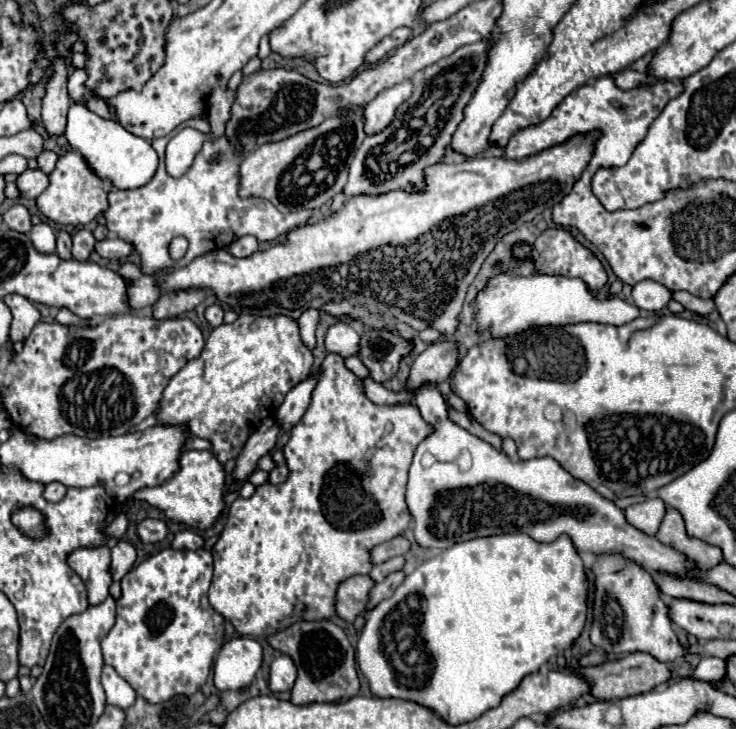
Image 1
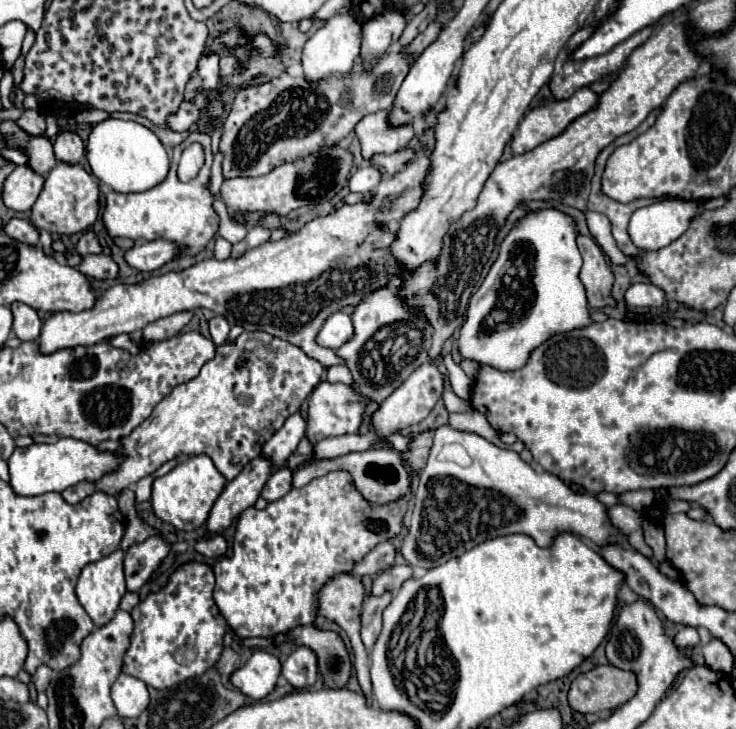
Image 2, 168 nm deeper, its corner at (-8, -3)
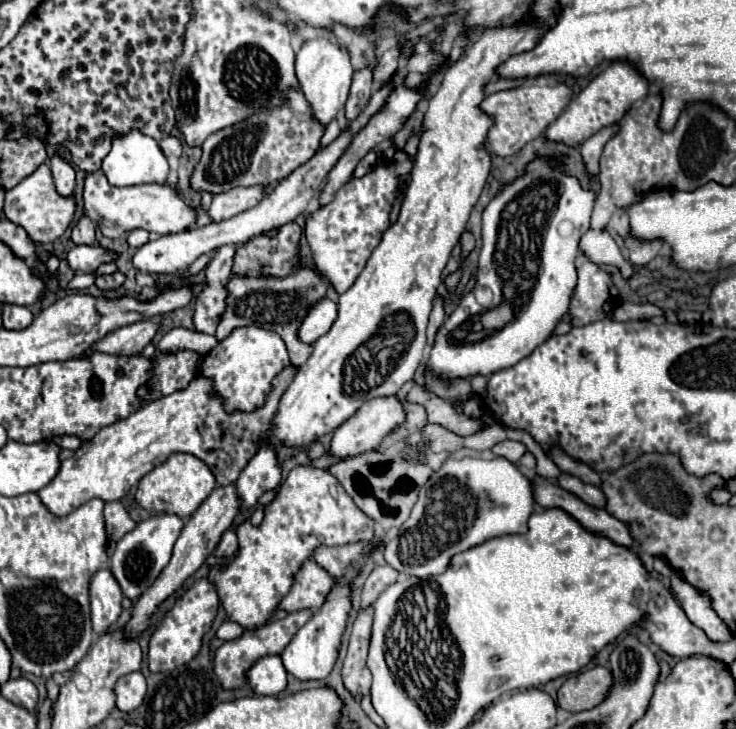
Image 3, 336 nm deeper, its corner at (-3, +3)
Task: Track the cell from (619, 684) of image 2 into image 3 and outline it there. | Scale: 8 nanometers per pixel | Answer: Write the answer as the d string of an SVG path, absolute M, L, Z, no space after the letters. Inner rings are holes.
M593 666L585 672L569 676L557 692L557 702L567 712L583 712L595 708L609 694L613 674L605 666Z

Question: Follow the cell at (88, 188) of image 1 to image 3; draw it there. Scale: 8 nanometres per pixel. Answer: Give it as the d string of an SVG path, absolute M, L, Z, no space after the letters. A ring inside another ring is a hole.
M45 162L31 176L27 176L23 182L19 182L15 188L5 192L3 212L11 222L21 224L27 230L29 238L35 240L35 244L51 244L53 240L63 236L63 232L69 228L69 224L75 216L75 196L63 198L55 190L55 180L53 180L51 168Z

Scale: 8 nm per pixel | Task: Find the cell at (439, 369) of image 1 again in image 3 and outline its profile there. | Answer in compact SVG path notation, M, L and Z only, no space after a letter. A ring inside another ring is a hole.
M391 394L391 398L371 398L371 402L365 402L347 422L343 422L343 426L339 426L339 430L335 430L331 442L331 454L337 458L345 458L345 456L355 456L365 450L377 448L389 432L403 426L405 416L407 410L395 394Z

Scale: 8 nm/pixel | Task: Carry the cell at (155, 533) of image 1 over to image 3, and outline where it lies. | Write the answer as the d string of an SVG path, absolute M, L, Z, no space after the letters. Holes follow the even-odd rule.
M107 502L105 504L105 526L107 526L109 540L117 542L119 538L123 538L123 534L131 532L137 524L133 522L133 518L129 516L129 512L125 510L121 502Z

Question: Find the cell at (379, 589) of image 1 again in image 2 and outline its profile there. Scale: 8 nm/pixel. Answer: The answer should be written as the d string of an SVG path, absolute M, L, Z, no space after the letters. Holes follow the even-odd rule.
M386 592L384 596L368 596L368 600L362 606L360 636L362 636L362 642L368 652L372 650L372 646L382 630L382 612L390 602L392 602L392 594Z

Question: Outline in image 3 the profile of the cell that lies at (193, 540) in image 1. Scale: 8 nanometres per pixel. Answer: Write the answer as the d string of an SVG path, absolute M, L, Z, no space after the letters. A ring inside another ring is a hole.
M227 530L227 532L223 532L213 554L219 558L231 558L235 552L237 552L237 536L233 530Z

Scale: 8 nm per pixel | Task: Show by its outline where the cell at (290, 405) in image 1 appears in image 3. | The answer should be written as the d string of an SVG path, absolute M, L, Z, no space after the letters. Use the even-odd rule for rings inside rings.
M263 446L263 450L259 450L243 468L241 476L237 478L235 486L237 486L237 494L243 500L243 508L251 508L257 504L257 498L267 492L273 490L277 484L281 482L281 464L279 458L275 454L275 450L271 450L271 446Z

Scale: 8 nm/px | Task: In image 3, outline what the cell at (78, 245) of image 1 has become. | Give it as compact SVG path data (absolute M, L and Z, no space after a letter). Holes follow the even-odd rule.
M83 216L83 218L75 224L75 228L73 228L73 232L71 232L71 240L73 240L75 244L91 246L91 244L95 242L95 222L89 220L87 216Z

